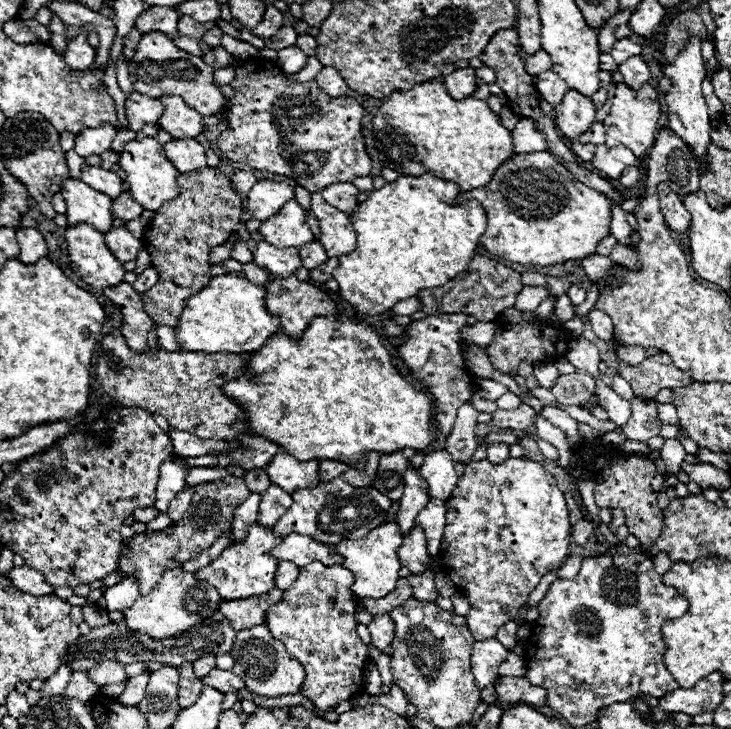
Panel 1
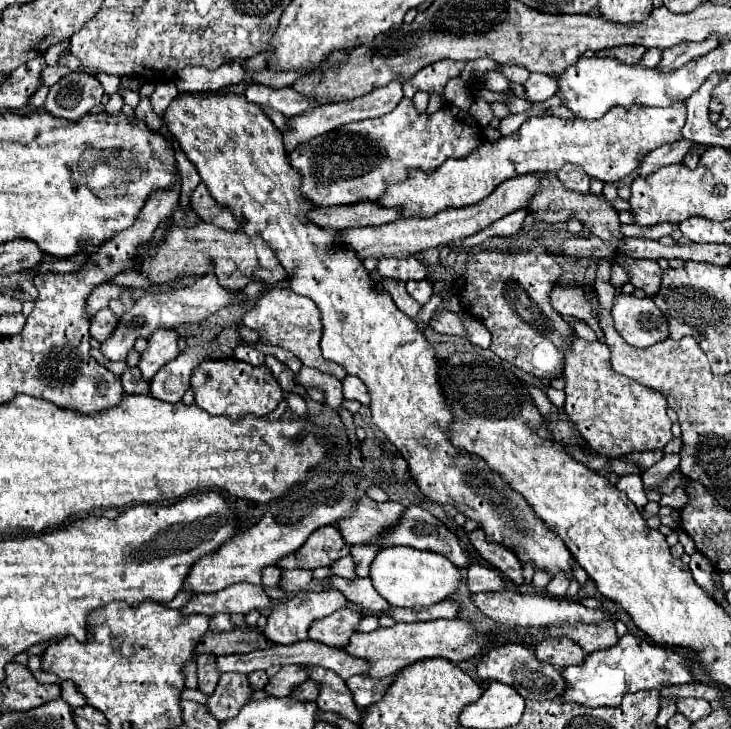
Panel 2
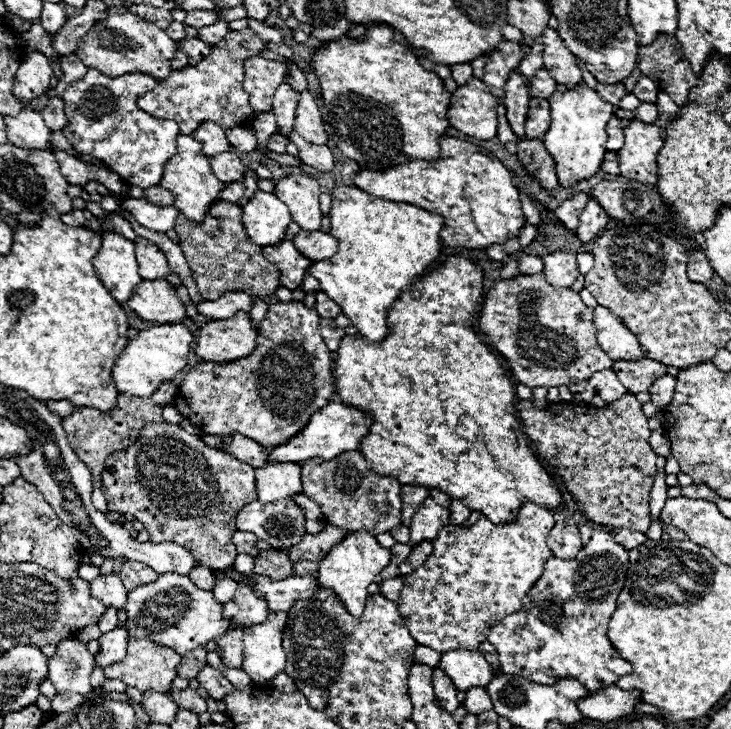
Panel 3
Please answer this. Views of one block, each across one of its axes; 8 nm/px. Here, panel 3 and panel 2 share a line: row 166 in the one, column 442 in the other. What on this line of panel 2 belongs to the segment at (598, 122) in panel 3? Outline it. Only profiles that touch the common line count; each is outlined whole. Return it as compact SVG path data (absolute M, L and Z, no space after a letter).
M392 546L382 548L372 560L370 580L378 594L392 606L432 606L458 588L460 570L436 552L420 552L410 546Z

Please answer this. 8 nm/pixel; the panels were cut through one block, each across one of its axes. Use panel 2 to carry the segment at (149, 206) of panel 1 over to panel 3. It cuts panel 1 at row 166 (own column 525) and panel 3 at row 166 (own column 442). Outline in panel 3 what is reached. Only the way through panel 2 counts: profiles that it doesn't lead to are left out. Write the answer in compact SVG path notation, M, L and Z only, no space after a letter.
M178 134L178 152L174 154L174 160L170 160L170 164L166 164L166 168L162 170L162 184L160 186L172 192L174 206L180 210L180 214L184 214L192 222L202 222L210 202L218 198L220 190L226 184L222 184L214 176L208 156L202 154L202 144L198 140L194 140L192 136Z

